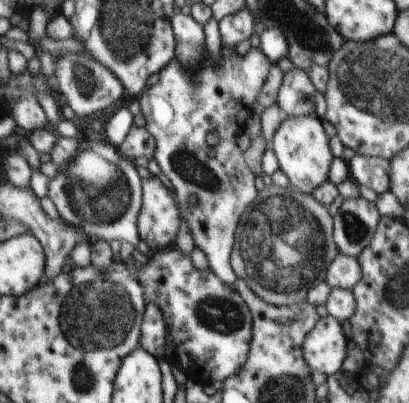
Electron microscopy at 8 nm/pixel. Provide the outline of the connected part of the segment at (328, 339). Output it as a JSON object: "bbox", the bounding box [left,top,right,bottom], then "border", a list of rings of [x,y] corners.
{"bbox":[302,316,352,374],"border":[[[333,316],[320,317],[318,324],[306,334],[302,356],[310,371],[336,374],[342,370],[346,350],[352,342],[346,338],[342,321]]]}

